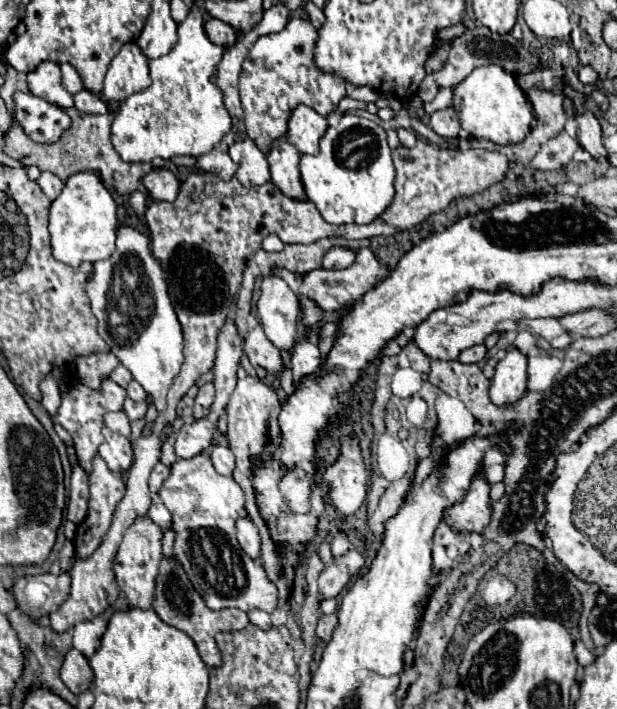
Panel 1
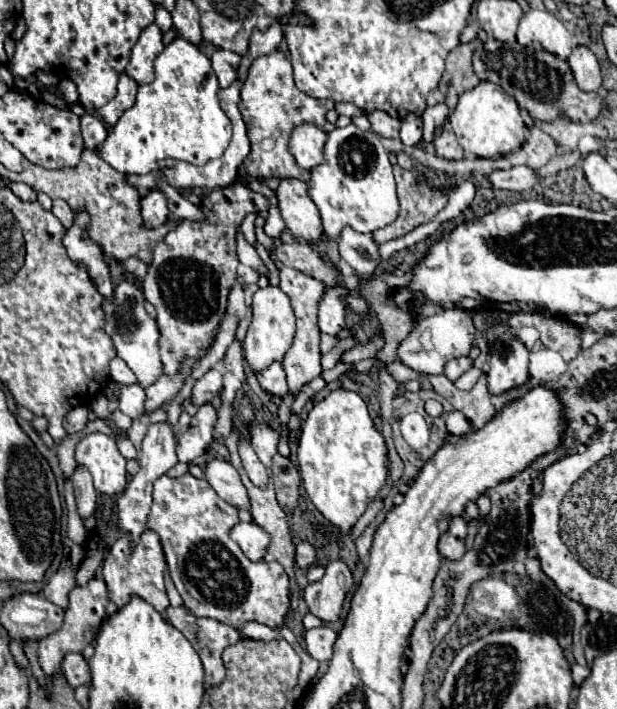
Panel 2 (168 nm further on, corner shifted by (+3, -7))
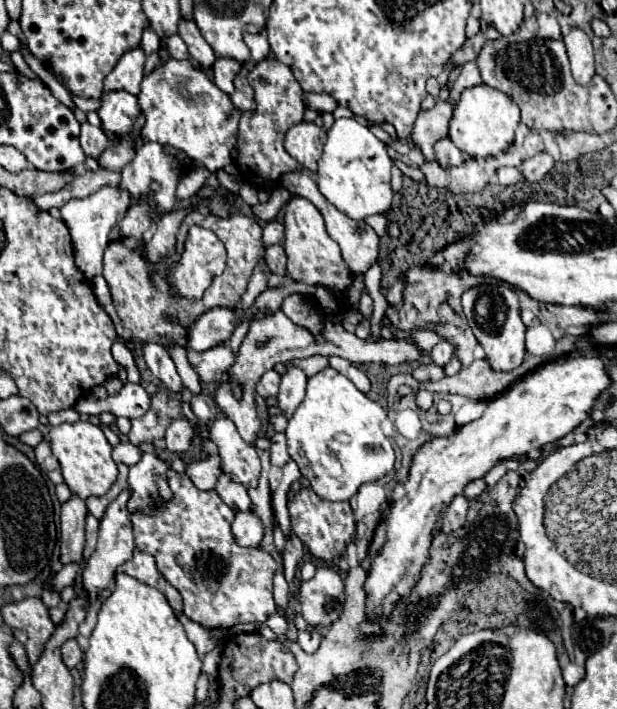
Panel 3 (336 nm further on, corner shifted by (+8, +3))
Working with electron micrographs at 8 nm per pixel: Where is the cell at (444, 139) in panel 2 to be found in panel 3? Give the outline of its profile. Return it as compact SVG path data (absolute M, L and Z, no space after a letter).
M446 137L446 139L440 139L436 145L434 145L434 153L436 153L436 159L440 165L444 167L452 167L452 165L460 165L466 157L464 153Z

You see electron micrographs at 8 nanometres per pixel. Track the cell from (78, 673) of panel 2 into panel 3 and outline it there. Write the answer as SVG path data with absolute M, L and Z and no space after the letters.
M68 639L62 645L62 661L64 661L64 665L68 669L72 669L72 667L78 667L82 663L82 659L84 659L84 653L80 651L76 639Z

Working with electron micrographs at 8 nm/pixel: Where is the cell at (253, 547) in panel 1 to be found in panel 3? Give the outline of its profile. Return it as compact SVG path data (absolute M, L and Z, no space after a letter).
M238 511L232 521L232 535L242 547L260 547L264 537L264 525L252 511Z

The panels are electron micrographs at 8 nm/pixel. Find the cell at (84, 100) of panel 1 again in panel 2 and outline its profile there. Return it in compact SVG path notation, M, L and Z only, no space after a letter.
M89 113L81 117L81 133L83 133L87 149L99 149L101 143L107 139L105 123L99 117Z

